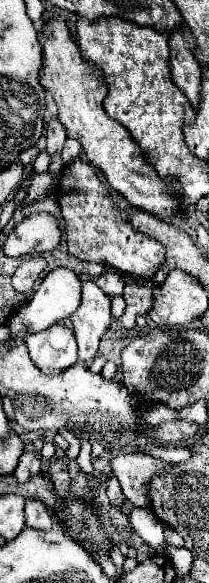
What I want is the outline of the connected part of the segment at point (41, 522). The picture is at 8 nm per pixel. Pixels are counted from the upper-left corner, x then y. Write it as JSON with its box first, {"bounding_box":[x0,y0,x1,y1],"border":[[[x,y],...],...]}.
{"bounding_box":[26,499,52,531],"border":[[[36,499],[26,501],[26,527],[48,531],[52,529],[52,517],[48,513],[48,507]]]}

